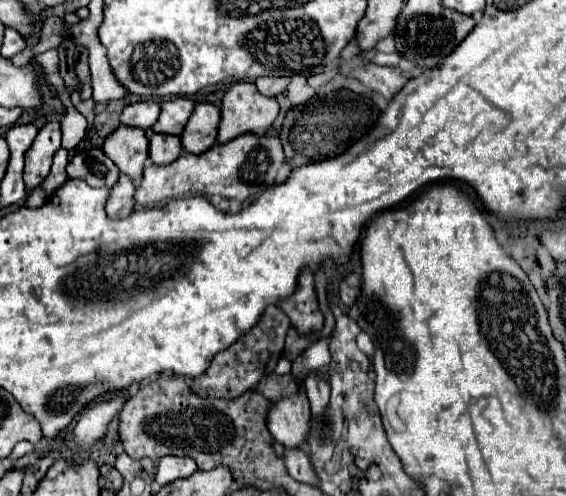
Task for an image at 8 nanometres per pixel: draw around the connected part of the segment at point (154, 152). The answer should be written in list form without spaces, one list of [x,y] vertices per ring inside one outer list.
[[[153,132],[149,136],[149,160],[151,162],[163,166],[163,164],[173,162],[181,154],[183,154],[183,146],[177,136],[159,134],[159,132]]]

